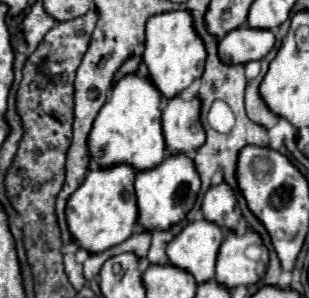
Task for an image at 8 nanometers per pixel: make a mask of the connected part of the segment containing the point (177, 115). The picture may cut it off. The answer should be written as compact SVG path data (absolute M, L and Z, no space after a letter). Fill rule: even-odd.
M178 94L166 102L166 108L162 112L162 130L166 148L170 152L190 154L204 144L206 132L200 122L200 110L200 96L194 96L192 100L182 100Z

